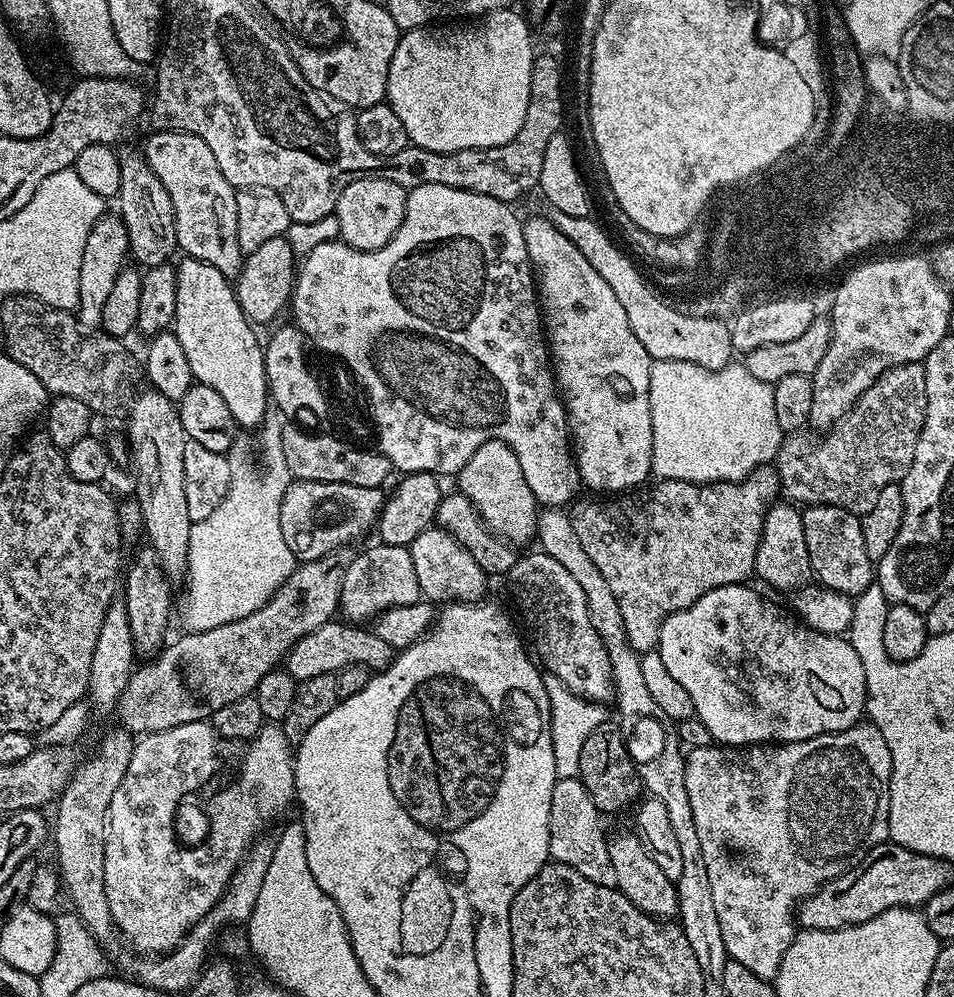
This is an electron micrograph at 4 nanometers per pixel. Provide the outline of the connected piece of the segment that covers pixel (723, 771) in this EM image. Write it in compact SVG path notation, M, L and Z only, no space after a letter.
M857 722L841 732L799 740L793 744L766 743L759 746L744 746L737 750L732 746L696 748L687 753L684 761L686 794L690 794L690 810L694 810L694 830L698 830L698 842L702 845L702 858L706 858L706 874L710 874L710 894L714 894L714 910L718 910L718 926L722 926L722 938L731 959L742 962L746 970L754 970L758 978L775 981L776 971L798 934L797 908L801 900L812 896L822 884L828 884L835 876L849 872L864 858L864 853L874 846L885 843L888 835L888 787L892 781L892 759L890 746L882 738L882 730L871 722Z

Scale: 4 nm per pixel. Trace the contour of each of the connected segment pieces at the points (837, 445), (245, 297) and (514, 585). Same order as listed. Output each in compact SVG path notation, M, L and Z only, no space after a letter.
M923 363L887 368L852 409L821 435L820 441L804 436L808 434L785 435L774 461L783 495L792 502L829 504L864 517L883 488L899 484L910 470L925 418Z
M287 235L270 238L258 250L247 253L240 275L235 277L234 287L239 306L245 312L246 318L253 325L268 324L280 311L289 307L292 299L292 288L296 285L296 270L298 267L298 252L292 249Z
M535 550L517 555L514 566L510 566L506 583L516 599L516 608L532 635L531 647L536 647L535 655L539 663L546 669L547 675L557 676L564 685L574 694L578 694L584 700L608 702L614 696L614 683L612 679L612 667L610 666L610 654L606 654L606 646L602 646L602 638L598 630L594 630L594 622L590 618L590 610L586 606L586 594L582 594L582 586L570 575L570 570L558 562L550 554L543 550Z

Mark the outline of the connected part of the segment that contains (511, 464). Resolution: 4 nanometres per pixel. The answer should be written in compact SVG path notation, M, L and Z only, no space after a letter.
M482 442L474 458L470 458L466 466L462 466L458 473L459 480L459 491L463 492L466 498L470 498L476 512L484 519L484 525L491 532L495 532L513 546L521 546L520 544L535 537L538 505L530 486L526 486L522 466L518 466L518 454L514 454L514 450L506 446L506 442Z

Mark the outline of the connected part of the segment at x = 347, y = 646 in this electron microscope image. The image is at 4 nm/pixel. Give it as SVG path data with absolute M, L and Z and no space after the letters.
M329 622L318 626L318 630L310 630L306 638L298 638L298 642L294 642L286 657L286 670L296 681L309 680L322 674L335 674L346 666L361 664L369 670L383 670L392 663L394 649L382 638L378 638L374 631L352 622L336 623Z

